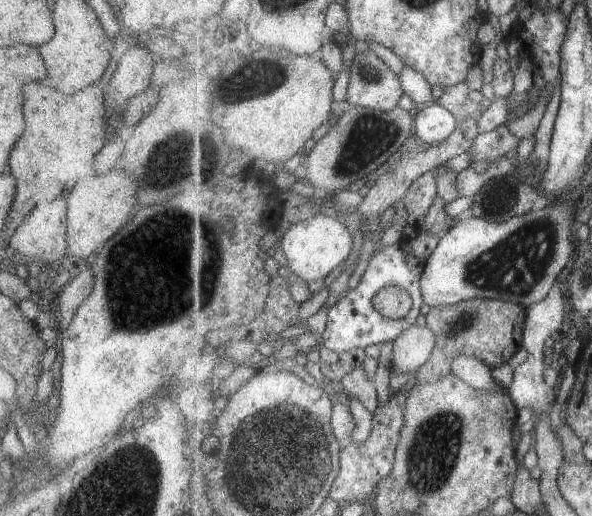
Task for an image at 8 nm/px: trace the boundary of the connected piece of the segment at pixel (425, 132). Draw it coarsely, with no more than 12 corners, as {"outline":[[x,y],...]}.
{"outline":[[436,102],[420,107],[414,134],[432,146],[446,140],[456,115]]}

